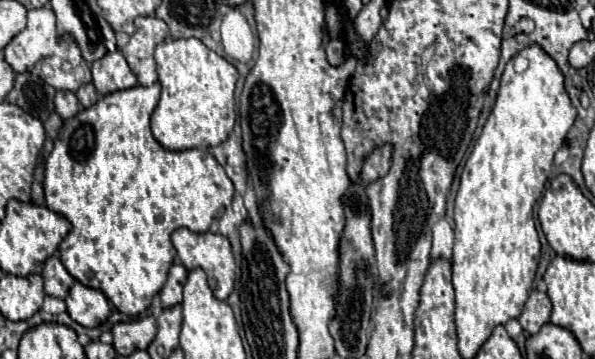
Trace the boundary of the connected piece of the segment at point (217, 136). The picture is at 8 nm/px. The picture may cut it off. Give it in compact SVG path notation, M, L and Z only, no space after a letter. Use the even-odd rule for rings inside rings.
M166 39L162 41L156 51L156 69L158 81L162 85L160 103L152 115L152 133L154 139L168 151L184 151L184 149L208 149L220 145L228 139L236 123L236 103L234 103L234 89L238 81L238 71L232 63L224 57L216 55L208 49L200 39Z

